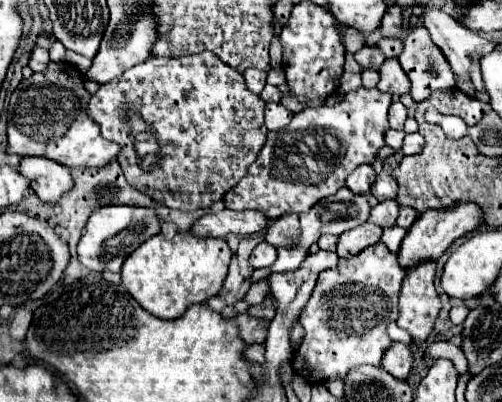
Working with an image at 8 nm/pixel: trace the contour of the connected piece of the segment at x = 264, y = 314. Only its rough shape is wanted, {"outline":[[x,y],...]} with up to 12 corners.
{"outline":[[276,299],[251,306],[252,317],[271,321],[276,314]]}

